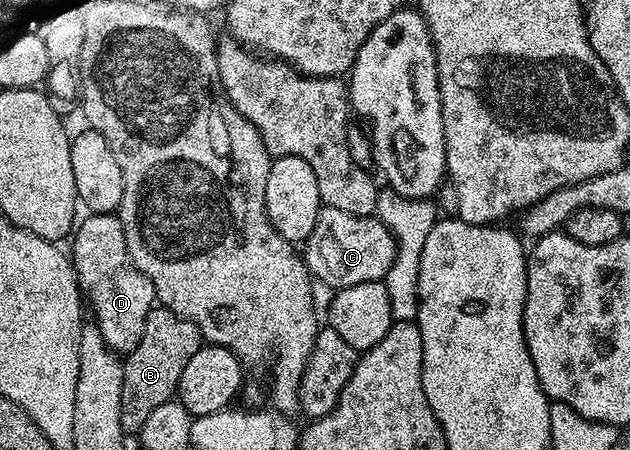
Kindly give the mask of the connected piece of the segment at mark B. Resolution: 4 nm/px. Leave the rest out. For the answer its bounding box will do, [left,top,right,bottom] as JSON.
[121,307,202,433]

